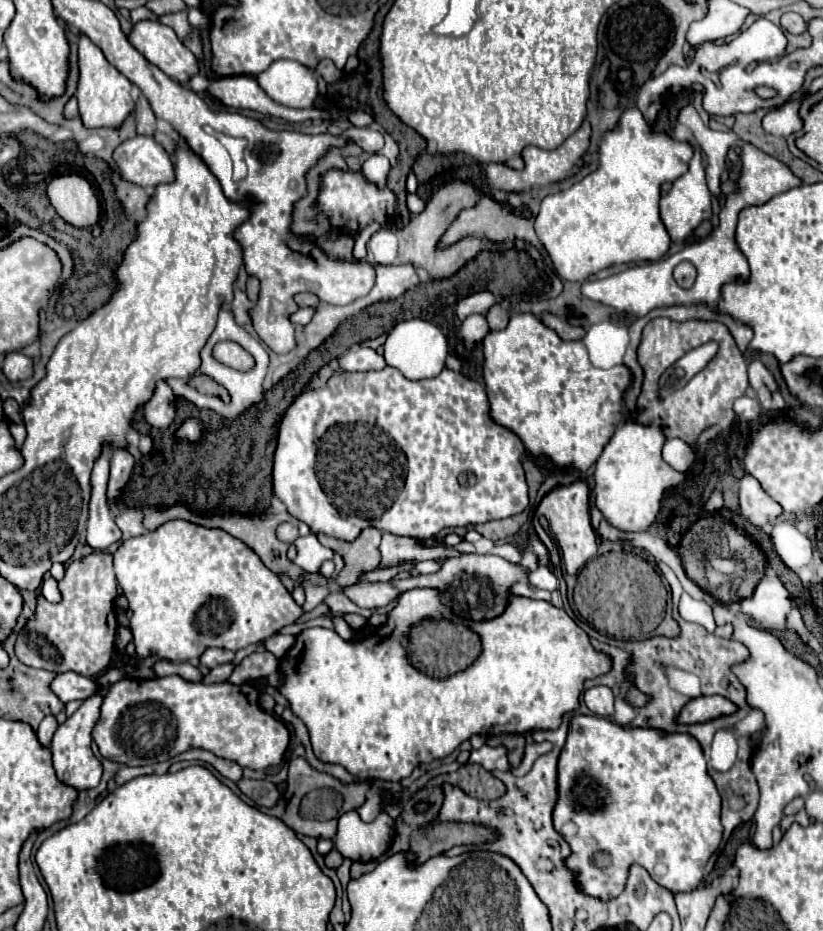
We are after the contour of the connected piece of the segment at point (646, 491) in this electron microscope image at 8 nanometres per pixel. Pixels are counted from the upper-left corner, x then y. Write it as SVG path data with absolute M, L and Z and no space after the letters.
M629 420L617 428L603 454L599 456L595 470L595 504L615 528L625 532L647 530L659 514L663 492L669 486L683 482L685 474L673 470L663 460L663 444L665 436L661 432L661 426L643 426L635 420Z

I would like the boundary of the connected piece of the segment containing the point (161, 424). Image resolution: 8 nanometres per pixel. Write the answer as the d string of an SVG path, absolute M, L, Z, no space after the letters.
M161 380L149 402L145 404L145 420L153 428L167 428L175 418L175 396L171 388Z

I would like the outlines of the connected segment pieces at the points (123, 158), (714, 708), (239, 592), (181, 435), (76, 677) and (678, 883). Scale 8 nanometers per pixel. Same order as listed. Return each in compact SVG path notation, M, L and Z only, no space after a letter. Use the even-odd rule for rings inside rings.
M135 136L115 148L113 160L123 180L141 188L155 188L173 180L173 162L169 154L151 138Z
M699 696L691 698L687 704L687 722L709 722L719 716L735 714L737 706L723 696Z
M173 520L147 536L121 542L113 558L119 588L129 602L139 656L155 654L171 662L187 662L207 648L237 652L263 640L277 657L295 642L277 632L293 624L303 608L295 604L281 578L227 532Z
M185 420L177 430L175 430L175 440L181 442L181 440L189 440L189 442L201 442L203 440L203 434L205 434L205 426L201 420Z
M65 672L53 680L53 692L57 692L63 702L87 700L99 692L99 684L95 678L81 676L77 672Z
M575 714L569 722L569 734L567 734L567 742L561 750L561 756L559 756L559 800L557 800L557 806L555 806L555 812L553 812L553 822L555 822L555 828L561 836L565 836L565 840L569 842L571 846L571 856L567 860L567 866L577 872L579 876L579 884L581 888L589 894L589 896L597 896L601 900L611 900L615 896L619 896L625 888L625 876L627 876L627 870L631 864L647 864L647 872L653 876L653 880L665 888L669 888L673 894L677 892L691 892L697 888L699 880L701 880L701 868L699 864L705 864L711 854L719 848L721 844L721 836L723 836L723 826L721 826L721 796L715 788L715 782L709 778L707 774L707 762L705 762L705 756L703 756L703 750L699 746L699 742L695 738L691 738L689 734L663 734L659 730L653 730L653 728L621 728L619 724L607 720L607 718L601 718L601 716L583 716L583 714ZM579 772L585 772L587 778L589 778L589 784L597 788L597 794L599 794L599 802L597 804L587 804L587 800L583 798L583 792L579 798L573 798L573 790L575 790L575 774ZM597 852L607 852L611 856L611 864L607 868L599 868L593 864L593 856Z

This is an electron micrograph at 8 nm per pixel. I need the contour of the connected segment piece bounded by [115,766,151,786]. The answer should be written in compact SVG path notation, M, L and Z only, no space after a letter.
M123 766L123 768L115 774L115 782L121 786L121 784L125 784L127 780L133 780L133 778L143 776L143 774L149 774L149 772L151 772L151 766L137 766L137 768Z

